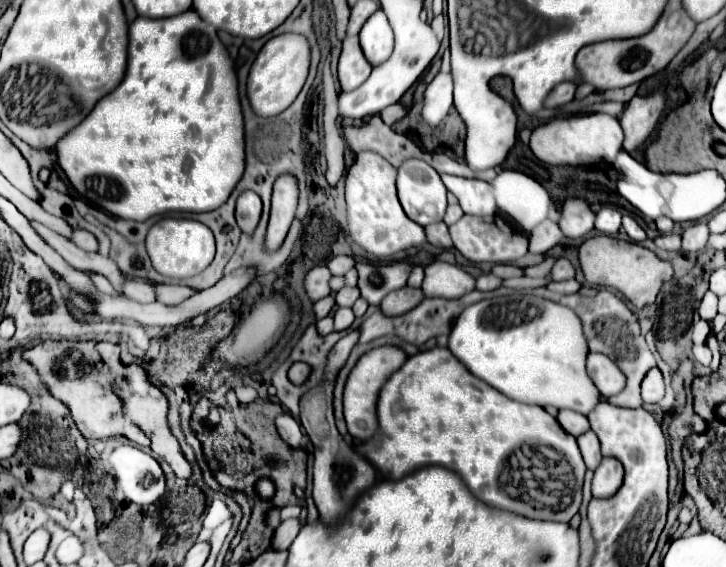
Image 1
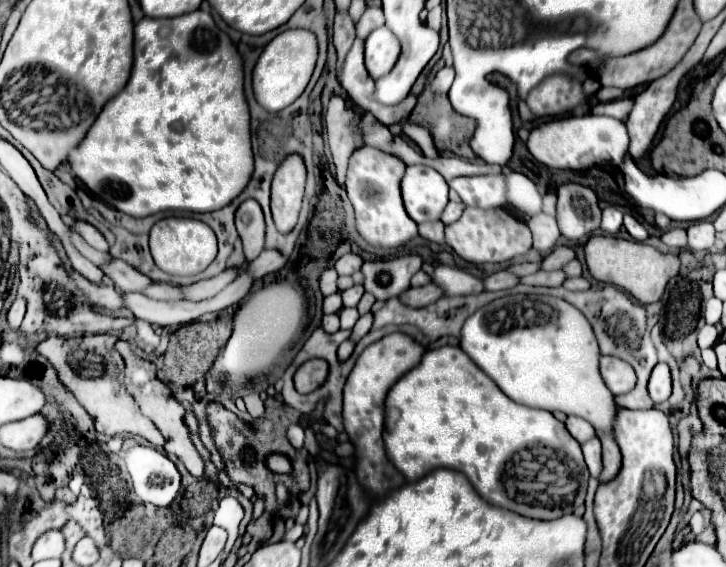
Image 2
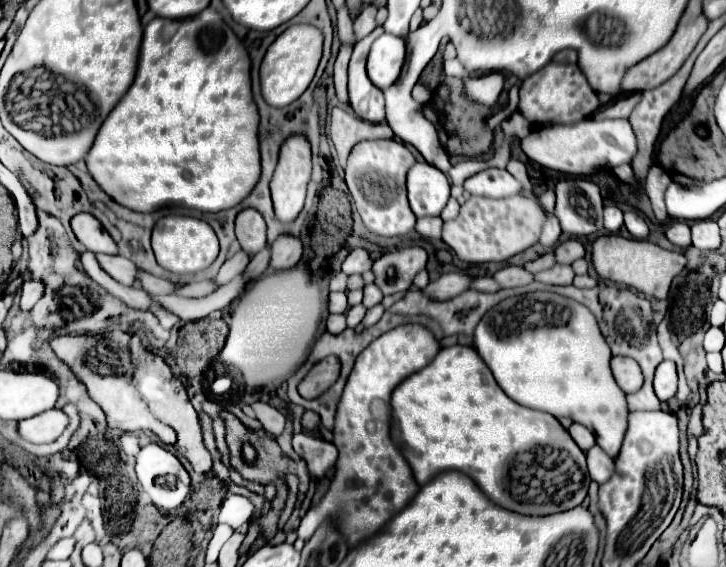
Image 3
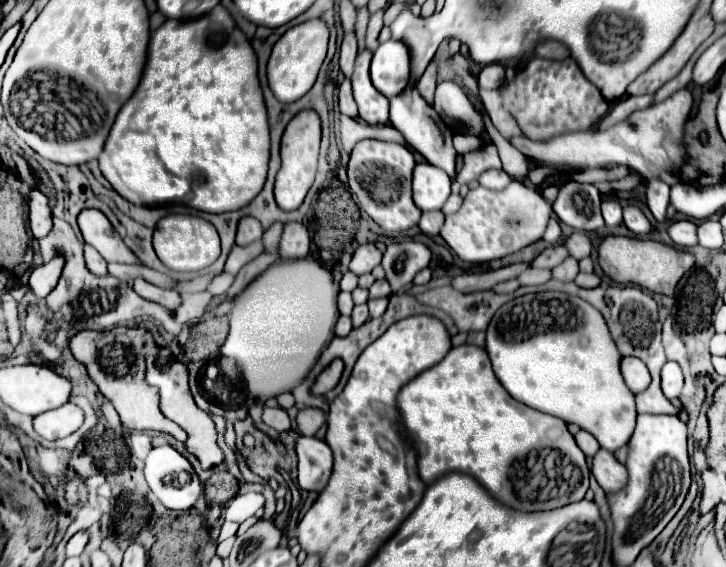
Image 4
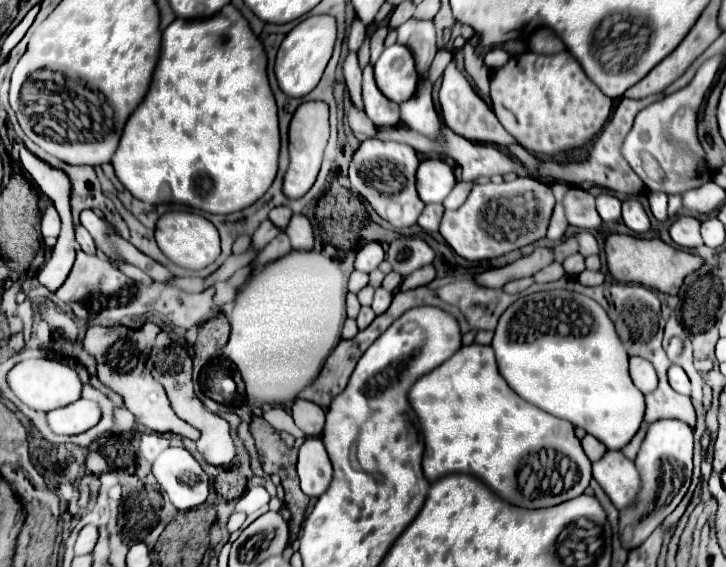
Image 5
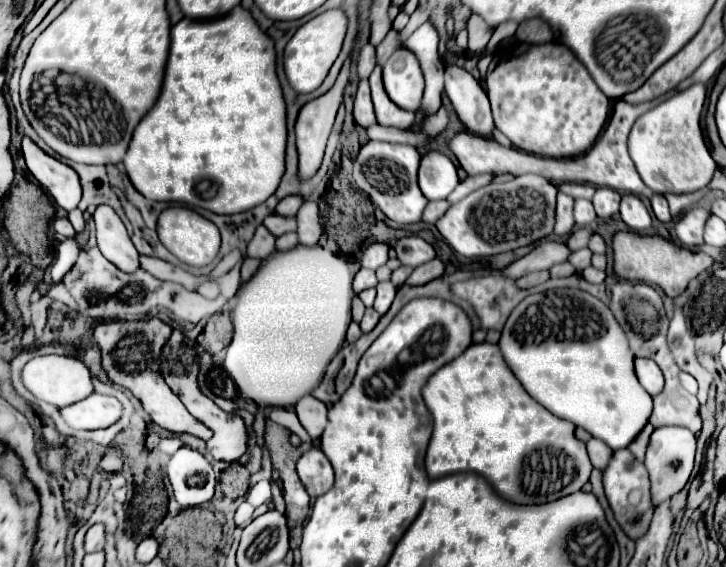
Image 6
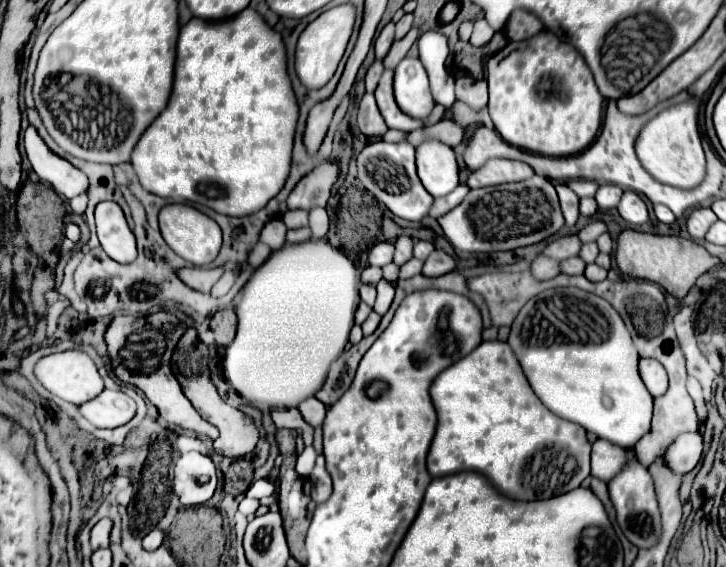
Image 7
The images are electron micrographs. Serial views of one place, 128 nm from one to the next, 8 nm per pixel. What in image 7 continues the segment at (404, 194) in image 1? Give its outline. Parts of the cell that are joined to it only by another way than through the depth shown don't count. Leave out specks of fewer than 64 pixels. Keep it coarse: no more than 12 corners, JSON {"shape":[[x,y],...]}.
{"shape":[[440,140],[416,148],[424,188],[446,196],[458,186],[454,150]]}

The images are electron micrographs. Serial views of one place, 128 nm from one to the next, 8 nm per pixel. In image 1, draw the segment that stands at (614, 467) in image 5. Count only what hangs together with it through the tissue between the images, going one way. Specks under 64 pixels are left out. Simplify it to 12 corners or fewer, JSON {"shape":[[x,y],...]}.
{"shape":[[590,430],[578,438],[588,470],[602,460],[598,436]]}

